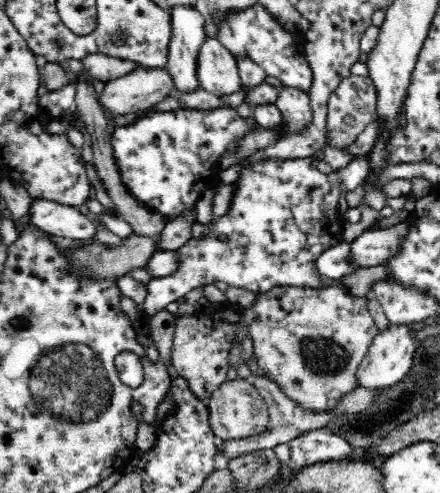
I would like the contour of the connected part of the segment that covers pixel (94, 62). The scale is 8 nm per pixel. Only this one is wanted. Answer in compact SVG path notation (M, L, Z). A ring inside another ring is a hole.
M91 54L80 60L83 68L92 78L98 78L107 82L114 80L132 72L136 67L140 67L135 62L112 58L104 54Z

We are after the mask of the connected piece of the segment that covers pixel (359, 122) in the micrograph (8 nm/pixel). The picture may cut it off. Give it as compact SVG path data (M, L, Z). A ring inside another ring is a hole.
M350 75L343 78L329 96L327 104L327 143L334 148L348 148L364 128L377 118L376 89L369 76Z

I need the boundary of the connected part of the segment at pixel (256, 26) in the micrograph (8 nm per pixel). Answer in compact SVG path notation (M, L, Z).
M253 4L247 9L228 11L227 15L217 22L216 39L236 58L249 56L252 62L264 69L267 76L274 76L284 87L302 89L309 94L313 83L312 69L305 57L306 41L304 33L289 32L278 23L264 5Z

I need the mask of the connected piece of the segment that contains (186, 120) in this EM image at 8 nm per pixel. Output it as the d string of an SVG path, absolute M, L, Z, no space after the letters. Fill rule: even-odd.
M152 106L151 110L148 110L148 112L144 111L144 114L139 116L138 119L134 120L134 122L128 123L127 125L117 126L114 129L113 134L111 134L110 142L112 143L112 152L115 158L115 163L116 163L116 166L118 167L118 172L120 173L120 176L121 176L121 183L127 188L129 193L132 196L134 196L134 198L137 198L146 208L149 208L153 212L159 212L165 218L167 222L170 220L174 220L174 218L178 218L178 216L180 216L182 212L188 212L188 210L192 206L194 206L194 204L196 204L198 200L200 200L200 196L202 196L202 192L204 192L206 188L211 187L211 186L214 187L219 184L219 176L220 176L220 173L223 171L222 169L220 169L220 156L222 156L222 154L226 152L226 148L228 148L230 144L234 144L234 142L238 142L238 140L240 140L240 138L244 138L244 136L248 134L248 132L256 131L257 122L256 122L256 119L254 119L252 114L250 114L247 118L240 117L240 114L238 114L238 112L236 111L236 108L234 109L234 107L218 107L218 108L213 108L212 110L208 109L208 110L203 110L203 111L198 110L198 109L182 109L182 108L180 108L177 111L154 111L152 109L153 107L154 106Z

